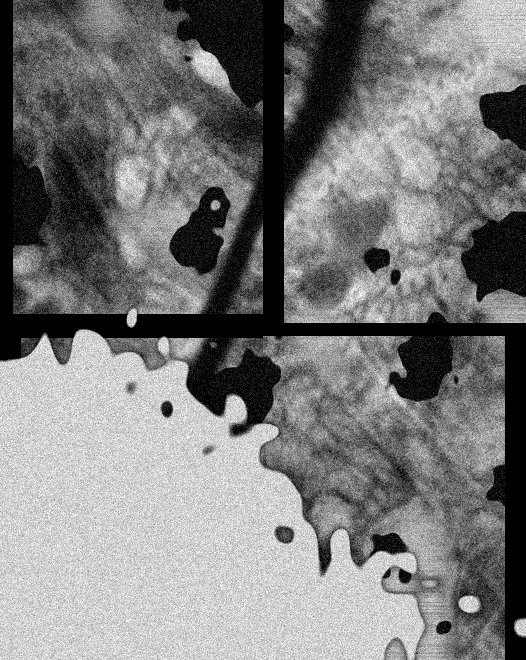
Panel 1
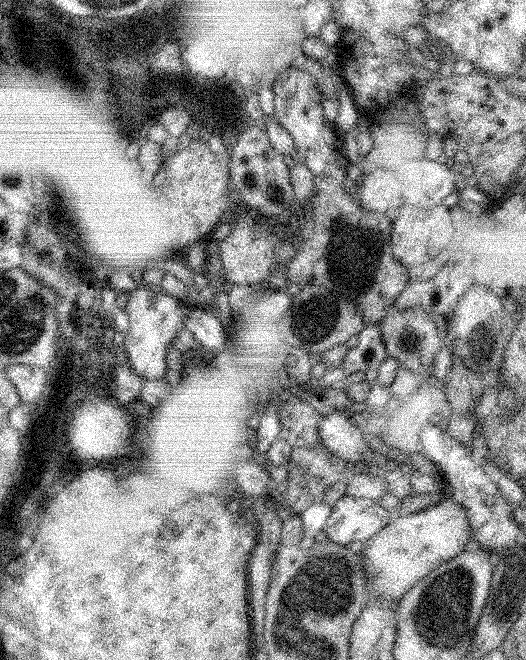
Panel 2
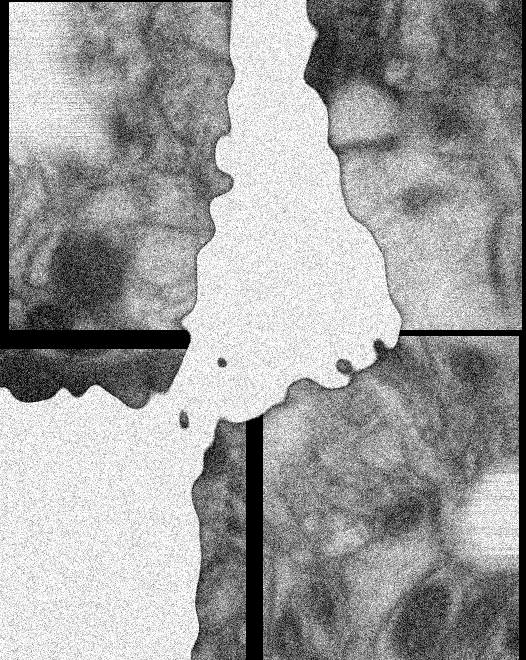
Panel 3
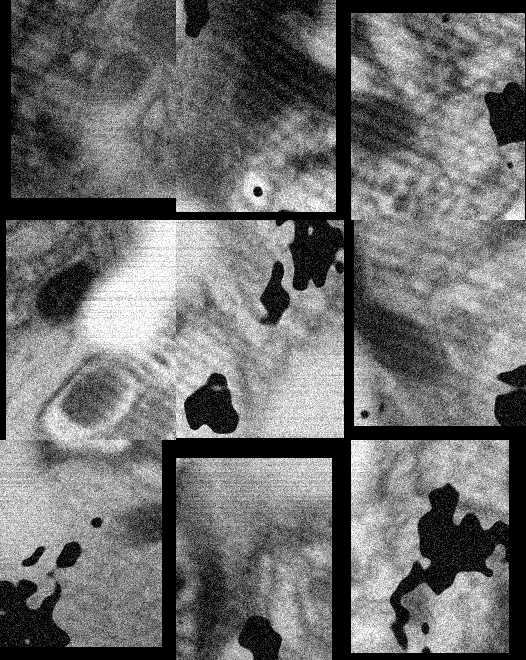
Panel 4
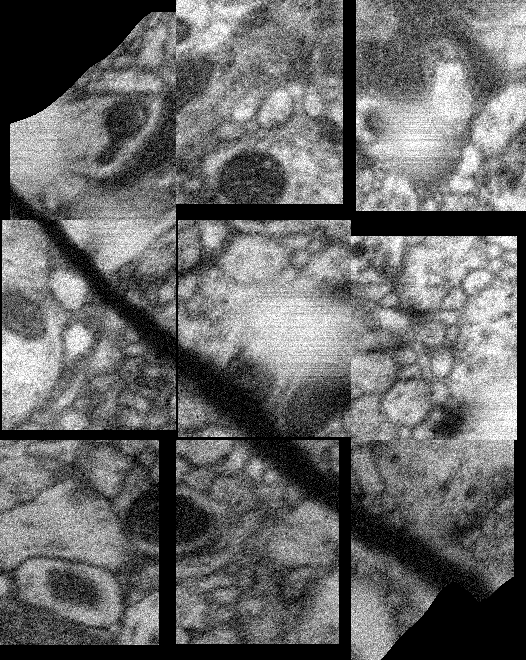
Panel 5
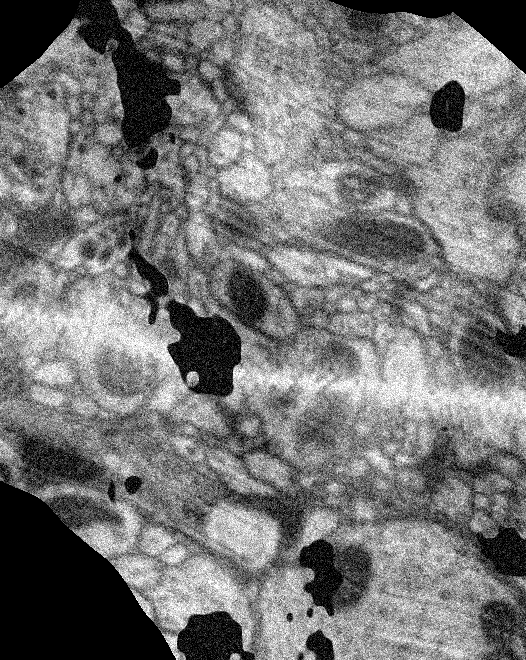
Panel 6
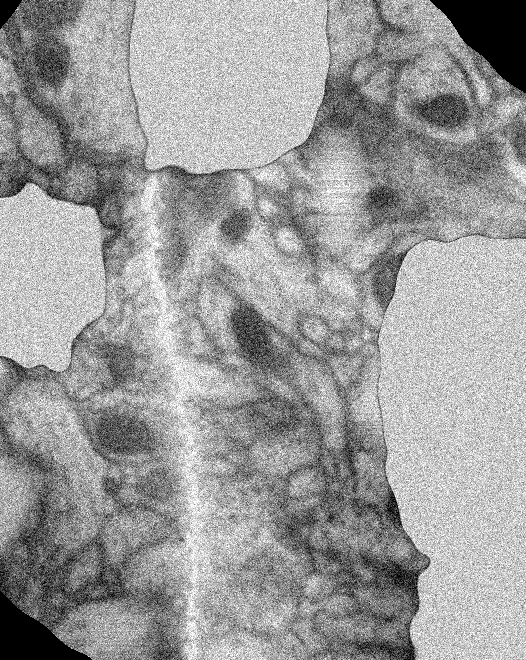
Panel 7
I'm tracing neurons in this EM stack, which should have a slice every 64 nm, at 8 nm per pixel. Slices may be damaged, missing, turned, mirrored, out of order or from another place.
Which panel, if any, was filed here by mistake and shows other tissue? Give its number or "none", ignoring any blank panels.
none

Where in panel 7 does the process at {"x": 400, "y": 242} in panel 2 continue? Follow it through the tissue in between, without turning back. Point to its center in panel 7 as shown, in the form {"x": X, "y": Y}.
{"x": 280, "y": 451}

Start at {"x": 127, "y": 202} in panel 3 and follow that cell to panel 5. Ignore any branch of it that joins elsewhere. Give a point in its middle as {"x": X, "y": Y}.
{"x": 375, "y": 371}

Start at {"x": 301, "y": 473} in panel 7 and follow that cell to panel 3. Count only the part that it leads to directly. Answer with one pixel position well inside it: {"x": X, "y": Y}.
{"x": 166, "y": 199}

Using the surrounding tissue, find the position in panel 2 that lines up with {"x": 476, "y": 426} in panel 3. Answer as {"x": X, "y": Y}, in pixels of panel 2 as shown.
{"x": 479, "y": 407}

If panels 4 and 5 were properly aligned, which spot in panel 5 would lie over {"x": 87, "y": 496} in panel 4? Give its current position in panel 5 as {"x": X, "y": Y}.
{"x": 15, "y": 258}

